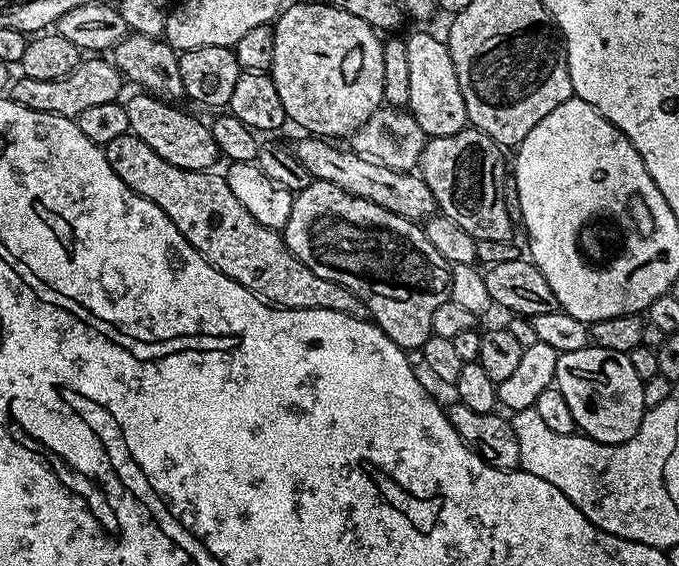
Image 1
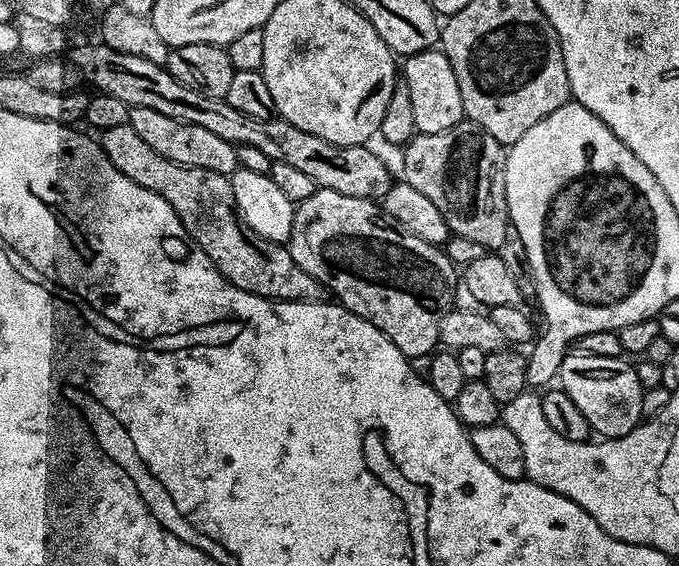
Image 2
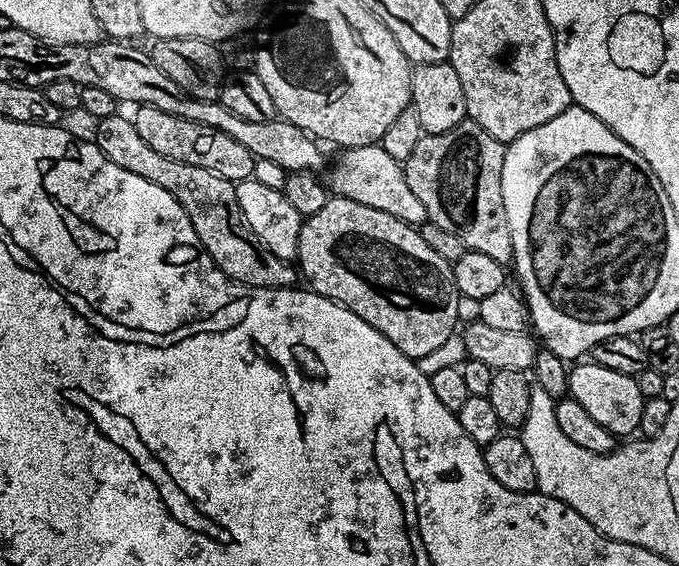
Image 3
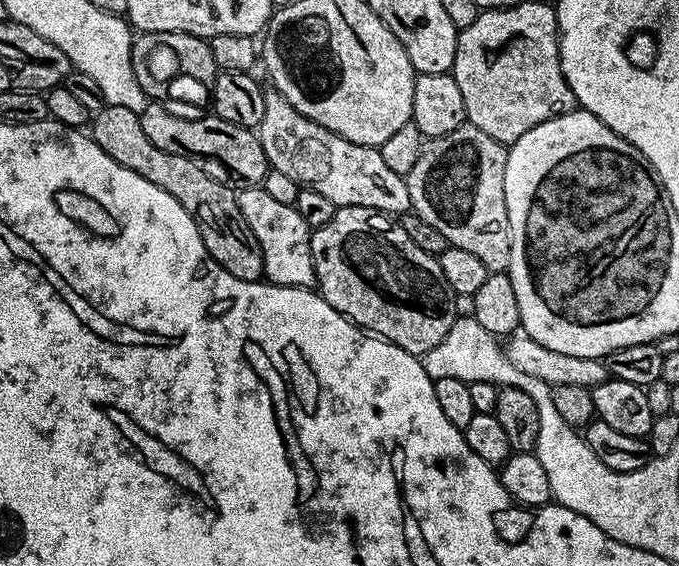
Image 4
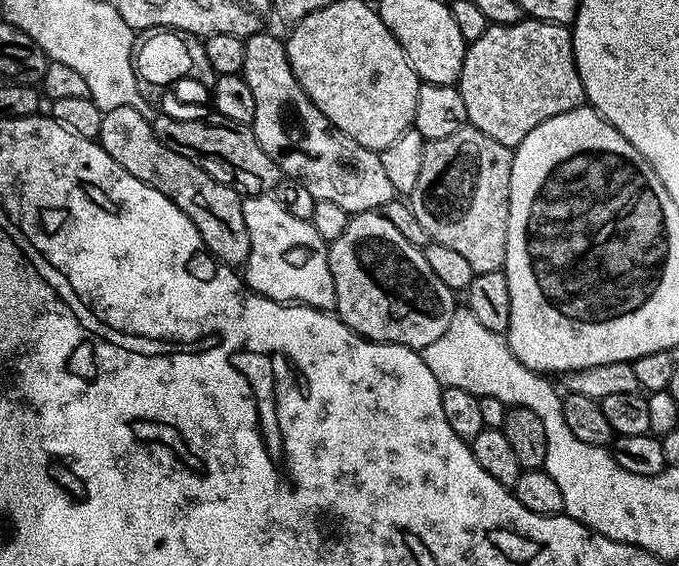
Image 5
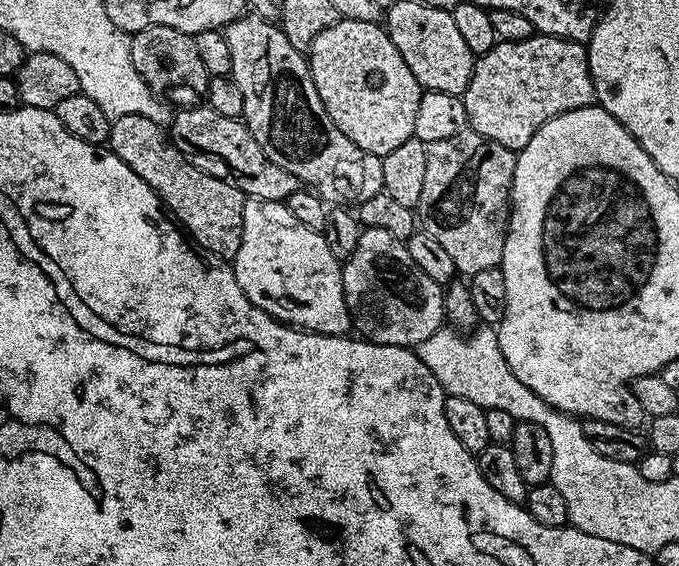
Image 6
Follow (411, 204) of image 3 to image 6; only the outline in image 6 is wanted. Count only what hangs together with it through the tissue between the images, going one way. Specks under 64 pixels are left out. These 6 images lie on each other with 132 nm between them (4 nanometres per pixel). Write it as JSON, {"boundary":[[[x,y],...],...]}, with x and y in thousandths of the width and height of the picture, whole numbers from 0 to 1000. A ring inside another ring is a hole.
{"boundary":[[[361,25],[334,42],[328,60],[333,74],[339,74],[340,138],[351,159],[356,159],[356,210],[365,221],[368,237],[374,237],[374,251],[386,258],[398,286],[415,293],[415,300],[427,300],[427,307],[433,307],[443,327],[462,336],[467,346],[489,364],[527,364],[539,357],[539,350],[551,350],[551,343],[564,339],[561,277],[533,265],[533,258],[521,258],[521,251],[515,251],[515,244],[498,230],[498,223],[492,223],[474,173],[468,173],[468,152],[462,152],[449,94],[427,81],[411,41]]]}

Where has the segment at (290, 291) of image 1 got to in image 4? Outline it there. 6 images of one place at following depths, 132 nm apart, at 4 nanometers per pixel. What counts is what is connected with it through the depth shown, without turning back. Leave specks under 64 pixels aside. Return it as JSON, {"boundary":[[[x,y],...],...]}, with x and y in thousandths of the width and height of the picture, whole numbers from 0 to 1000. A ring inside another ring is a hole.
{"boundary":[[[155,184],[149,198],[140,200],[133,212],[135,249],[174,293],[186,300],[197,300],[197,307],[209,307],[215,322],[227,322],[250,350],[256,350],[286,385],[292,399],[292,413],[297,413],[300,443],[321,470],[327,470],[345,491],[352,495],[383,495],[389,488],[386,442],[380,435],[380,420],[374,420],[374,406],[356,385],[356,371],[348,355],[348,339],[337,327],[321,322],[280,286],[280,279],[268,279],[268,272],[244,272],[244,265],[233,265],[221,244],[209,230],[206,201],[197,194],[186,194],[186,187]]]}

